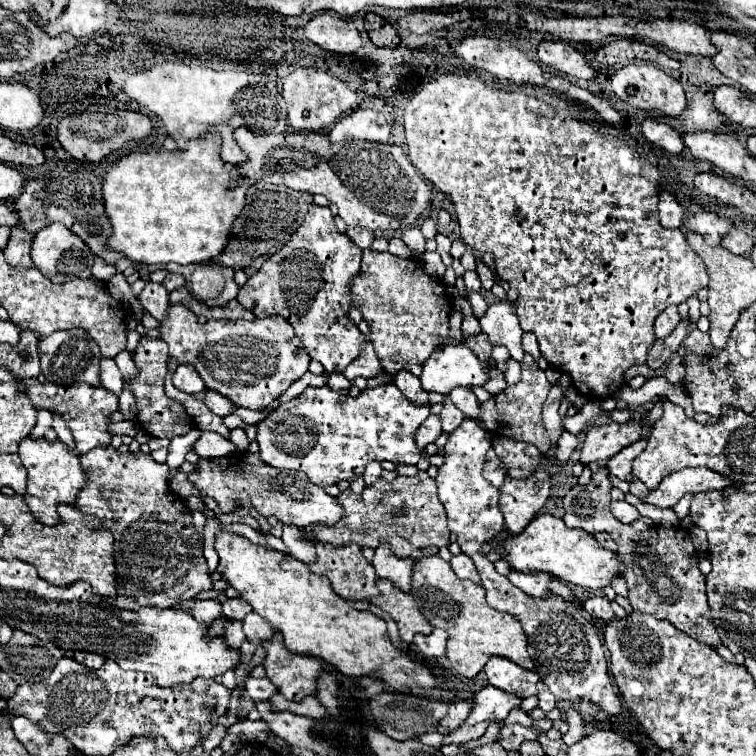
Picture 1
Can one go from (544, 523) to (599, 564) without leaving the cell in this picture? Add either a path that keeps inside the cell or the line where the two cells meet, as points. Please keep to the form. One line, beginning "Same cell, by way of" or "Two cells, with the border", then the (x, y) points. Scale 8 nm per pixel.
Same cell, by way of (560, 558)

